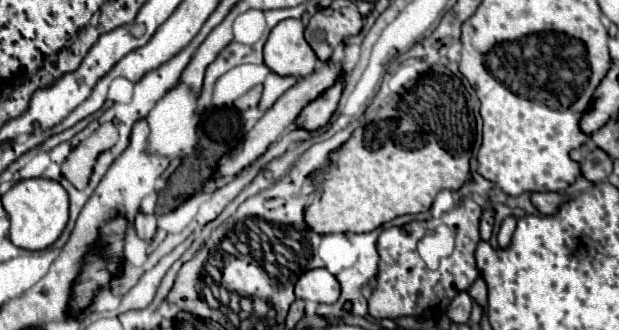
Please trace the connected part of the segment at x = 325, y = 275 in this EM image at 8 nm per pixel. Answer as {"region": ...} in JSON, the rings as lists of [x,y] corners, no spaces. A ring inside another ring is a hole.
{"region":[[[312,269],[298,279],[296,297],[316,303],[336,303],[340,297],[340,283],[328,269]]]}

